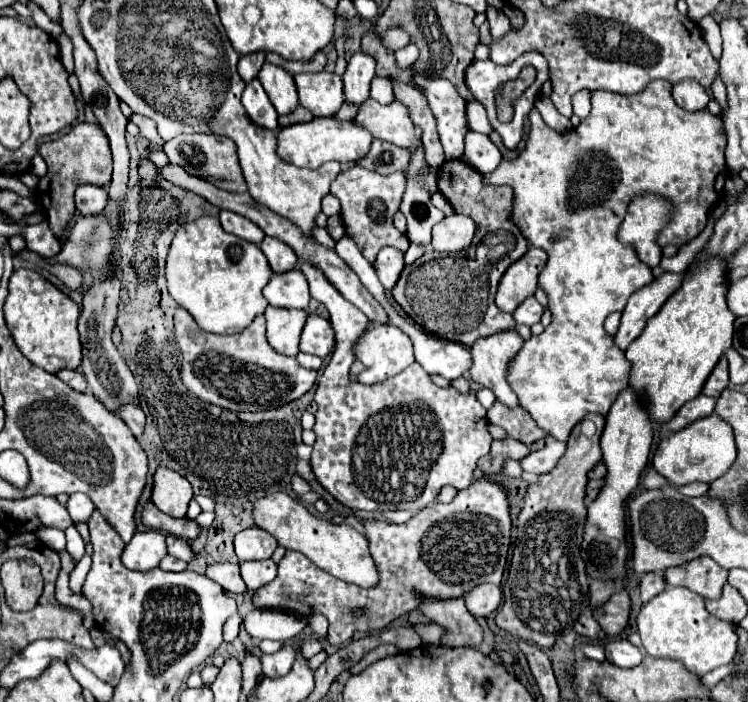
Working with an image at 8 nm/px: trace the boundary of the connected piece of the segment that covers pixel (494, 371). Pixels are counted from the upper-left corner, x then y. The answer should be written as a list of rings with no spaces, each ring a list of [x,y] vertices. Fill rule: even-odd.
[[[516,331],[490,335],[488,339],[478,339],[472,345],[472,381],[494,391],[496,399],[510,409],[518,407],[518,397],[506,381],[506,371],[522,345],[524,339]]]

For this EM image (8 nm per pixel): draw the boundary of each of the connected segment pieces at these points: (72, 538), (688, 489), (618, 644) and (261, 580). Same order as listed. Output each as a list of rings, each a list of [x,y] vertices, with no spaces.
[[[68,527],[66,531],[66,539],[68,539],[68,545],[66,545],[66,551],[70,553],[70,557],[74,559],[74,565],[78,565],[78,561],[84,557],[84,541],[80,537],[80,533],[76,531],[76,527]]]
[[[690,483],[690,485],[680,487],[678,491],[684,493],[684,495],[688,495],[688,497],[700,497],[700,495],[708,493],[708,483]]]
[[[616,639],[606,643],[606,659],[616,667],[636,667],[642,661],[642,653],[628,639]]]
[[[246,561],[240,565],[242,579],[248,589],[260,589],[276,577],[276,563],[268,561]]]

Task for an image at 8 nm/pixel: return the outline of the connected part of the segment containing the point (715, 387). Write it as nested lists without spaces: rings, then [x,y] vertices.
[[[722,355],[720,361],[718,361],[718,365],[710,373],[710,377],[706,379],[702,393],[708,395],[708,397],[720,397],[720,393],[728,387],[728,383],[730,383],[730,379],[728,379],[728,361]]]

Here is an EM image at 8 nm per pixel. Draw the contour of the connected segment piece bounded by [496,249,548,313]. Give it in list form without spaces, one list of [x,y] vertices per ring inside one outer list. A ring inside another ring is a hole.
[[[530,249],[524,257],[512,263],[512,267],[508,267],[500,279],[496,305],[506,313],[514,313],[524,297],[534,295],[538,287],[538,275],[546,267],[546,261],[548,255],[542,249]]]

